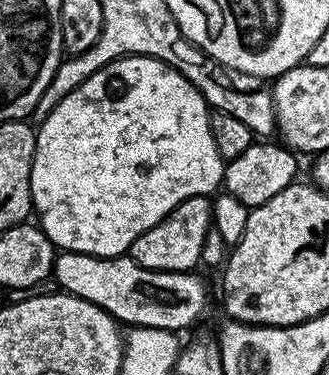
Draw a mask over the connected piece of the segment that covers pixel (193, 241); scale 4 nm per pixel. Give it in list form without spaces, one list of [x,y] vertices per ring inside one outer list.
[[[205,194],[188,197],[171,215],[165,215],[152,229],[148,229],[136,241],[132,241],[128,252],[144,269],[153,271],[189,271],[201,264],[201,250],[205,235],[212,226],[212,203]]]

